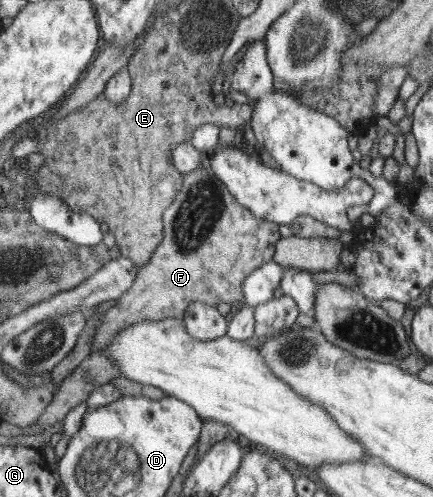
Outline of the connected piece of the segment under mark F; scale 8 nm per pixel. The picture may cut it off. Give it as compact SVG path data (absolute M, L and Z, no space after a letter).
M210 162L207 171L199 169L184 176L182 191L162 217L165 233L159 247L151 261L143 265L131 289L116 300L97 326L95 352L109 345L133 323L145 319L184 319L191 303L243 305L243 282L250 273L273 259L275 246L282 238L279 224L253 216L211 172Z

